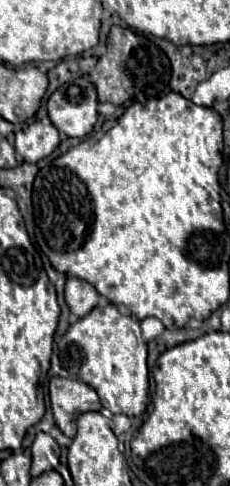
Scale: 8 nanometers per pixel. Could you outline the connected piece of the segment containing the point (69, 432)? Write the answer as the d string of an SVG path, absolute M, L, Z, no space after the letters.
M50 379L50 403L56 425L66 437L76 435L76 421L86 411L100 411L102 403L96 391L76 379Z

